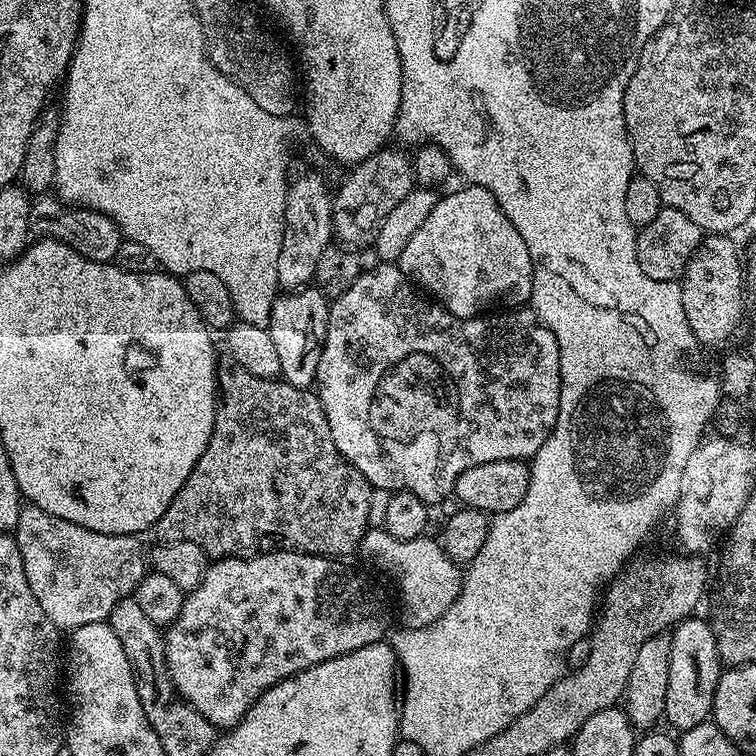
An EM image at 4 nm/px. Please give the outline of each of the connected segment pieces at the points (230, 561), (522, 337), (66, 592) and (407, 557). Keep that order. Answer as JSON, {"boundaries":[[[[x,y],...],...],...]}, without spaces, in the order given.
{"boundaries":[[[[263,552],[261,556],[250,556],[247,558],[220,558],[209,563],[202,582],[193,592],[187,593],[184,605],[173,624],[169,624],[163,633],[164,657],[168,663],[168,677],[184,700],[202,718],[206,718],[217,730],[232,728],[254,705],[260,701],[260,695],[268,692],[275,684],[280,684],[286,678],[306,670],[310,666],[318,666],[330,658],[338,658],[342,654],[350,654],[354,650],[362,650],[362,646],[379,644],[385,639],[388,628],[388,612],[384,604],[372,593],[372,588],[352,568],[347,568],[347,563],[336,558],[326,556],[311,556],[305,552]]],[[[380,262],[375,266],[377,268],[369,272],[368,269],[361,271],[358,282],[354,282],[346,294],[335,297],[328,309],[328,329],[322,354],[318,358],[316,384],[334,446],[338,446],[341,454],[368,479],[373,488],[413,492],[429,506],[447,501],[453,495],[456,479],[470,470],[470,466],[482,466],[482,462],[499,460],[527,461],[535,456],[554,430],[560,405],[560,351],[551,330],[528,310],[500,310],[504,312],[497,316],[452,316],[439,303],[421,295],[395,263]]],[[[31,506],[21,507],[14,535],[18,550],[22,554],[26,582],[30,582],[30,590],[34,590],[34,598],[38,598],[38,606],[42,606],[46,618],[60,630],[107,621],[114,606],[129,599],[146,574],[146,548],[144,552],[136,536],[98,534],[94,530],[86,530],[86,526],[66,522],[54,514],[46,514],[46,510]]],[[[370,530],[364,535],[362,552],[392,575],[404,607],[403,623],[409,628],[421,628],[446,614],[460,593],[461,569],[435,539],[428,539],[399,540],[383,530]]]]}

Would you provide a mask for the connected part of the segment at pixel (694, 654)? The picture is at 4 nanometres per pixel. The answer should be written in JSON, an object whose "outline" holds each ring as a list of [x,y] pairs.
{"outline":[[[693,614],[687,620],[681,620],[671,629],[669,682],[667,683],[663,719],[669,720],[676,727],[677,733],[690,730],[694,726],[705,723],[712,715],[712,703],[716,687],[720,681],[722,661],[718,654],[718,646],[714,638],[714,630],[707,619],[699,620],[699,615]]]}

